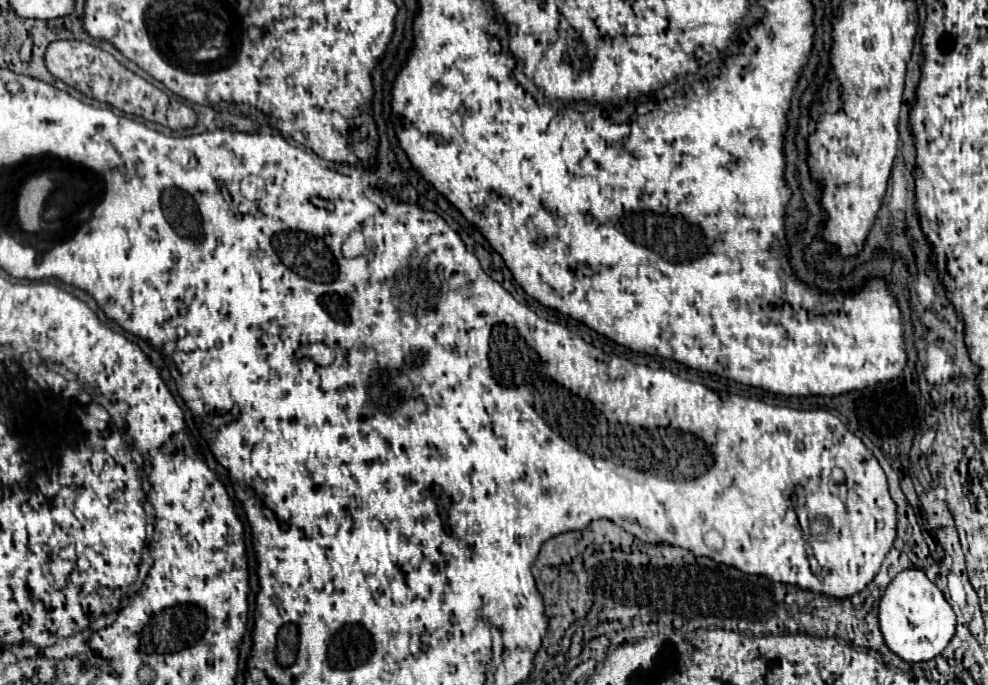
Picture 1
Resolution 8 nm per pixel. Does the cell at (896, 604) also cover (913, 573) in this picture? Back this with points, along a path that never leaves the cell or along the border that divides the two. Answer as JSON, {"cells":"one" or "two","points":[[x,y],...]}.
{"cells":"one","points":[[893,603]]}

